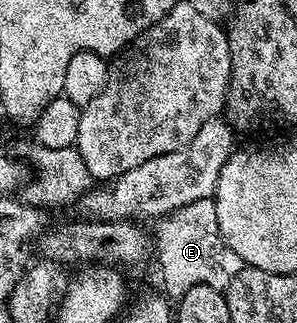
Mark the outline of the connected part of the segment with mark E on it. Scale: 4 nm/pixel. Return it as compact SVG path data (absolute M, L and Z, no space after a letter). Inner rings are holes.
M213 198L201 199L178 211L171 211L170 223L162 223L162 227L154 223L152 231L162 231L162 259L158 263L166 263L166 279L170 279L174 301L182 298L178 291L188 293L188 289L196 285L225 289L243 269L243 261L236 249L232 249L220 233Z

